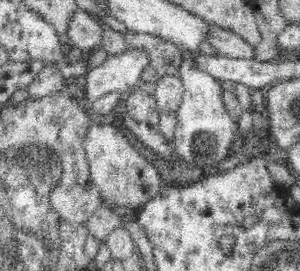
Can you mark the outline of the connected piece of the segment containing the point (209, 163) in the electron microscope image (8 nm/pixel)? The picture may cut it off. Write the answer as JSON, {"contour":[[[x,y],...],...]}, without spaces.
{"contour":[[[183,60],[181,69],[179,70],[178,77],[182,79],[184,85],[183,98],[177,108],[177,122],[175,125],[173,148],[176,155],[186,163],[203,167],[205,170],[215,170],[219,161],[230,158],[237,151],[243,151],[243,148],[239,150],[238,147],[234,147],[234,141],[236,133],[238,131],[238,122],[234,122],[228,110],[224,107],[224,100],[222,100],[222,87],[220,80],[209,75],[206,71],[199,69],[192,60]]]}

